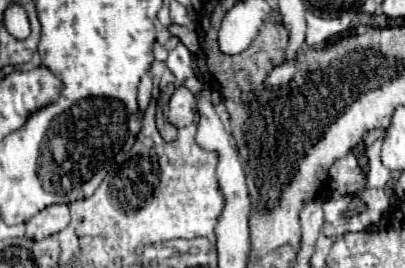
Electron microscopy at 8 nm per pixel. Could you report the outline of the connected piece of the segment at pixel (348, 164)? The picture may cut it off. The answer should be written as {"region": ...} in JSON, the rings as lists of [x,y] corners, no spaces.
{"region":[[[347,154],[343,158],[339,158],[331,170],[329,170],[329,184],[333,190],[337,192],[347,192],[347,194],[355,194],[355,190],[365,184],[365,176],[359,168],[359,162],[353,154]]]}

